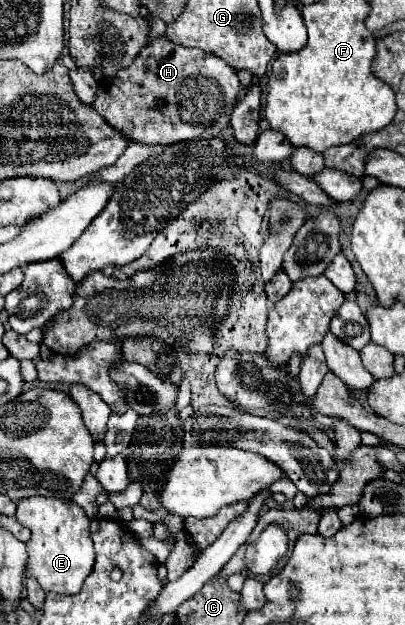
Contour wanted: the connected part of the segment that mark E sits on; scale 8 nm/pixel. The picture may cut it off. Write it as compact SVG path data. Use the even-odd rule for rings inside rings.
M28 497L18 501L16 519L32 531L28 547L26 573L36 577L44 591L74 595L82 589L84 579L92 573L94 545L90 539L90 519L80 505L70 499Z

